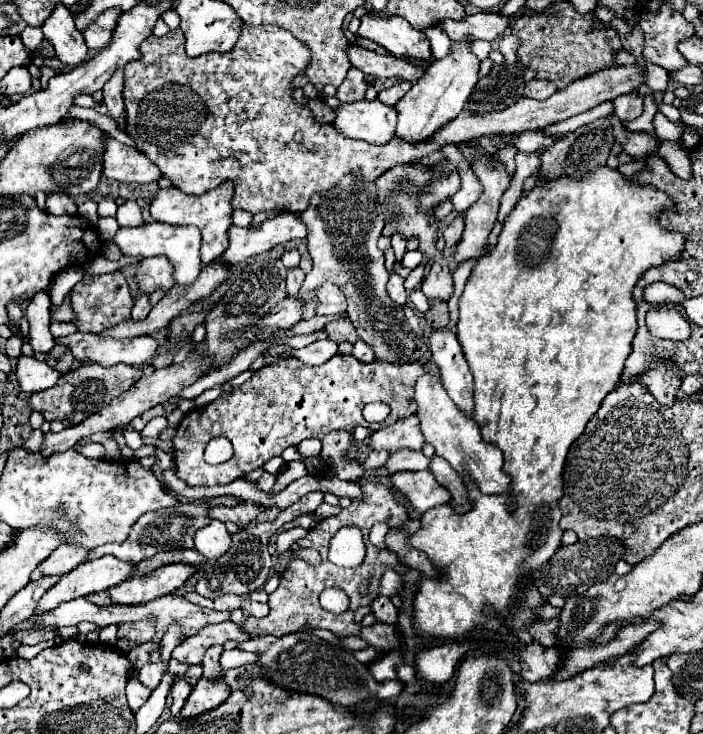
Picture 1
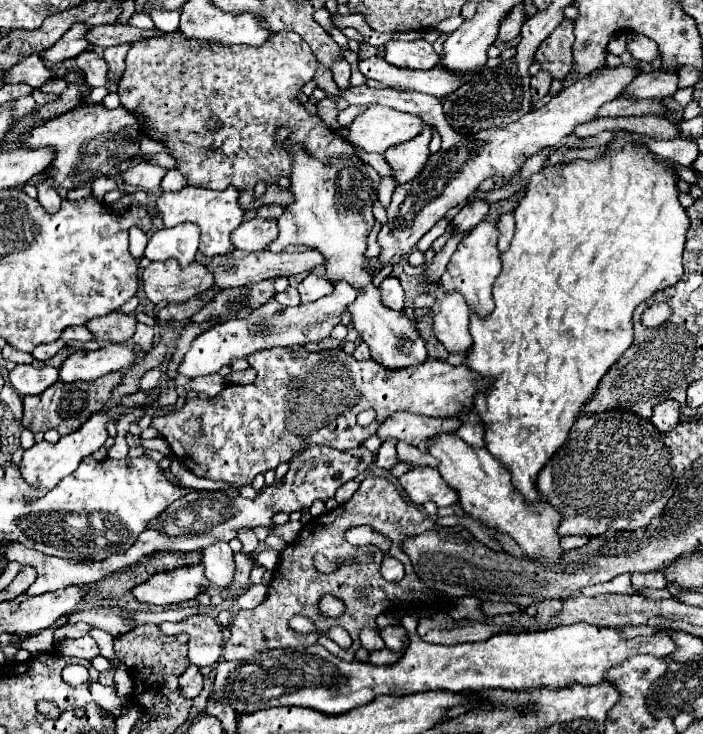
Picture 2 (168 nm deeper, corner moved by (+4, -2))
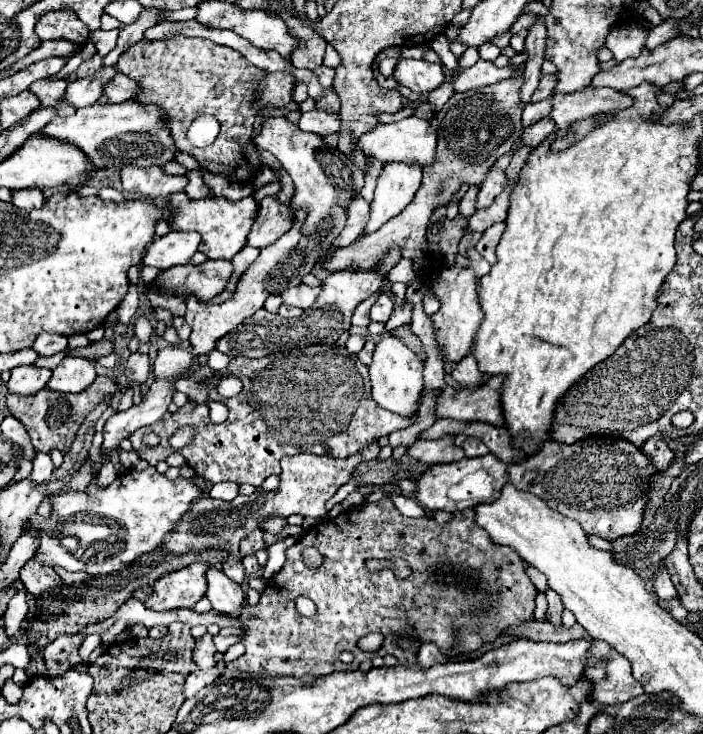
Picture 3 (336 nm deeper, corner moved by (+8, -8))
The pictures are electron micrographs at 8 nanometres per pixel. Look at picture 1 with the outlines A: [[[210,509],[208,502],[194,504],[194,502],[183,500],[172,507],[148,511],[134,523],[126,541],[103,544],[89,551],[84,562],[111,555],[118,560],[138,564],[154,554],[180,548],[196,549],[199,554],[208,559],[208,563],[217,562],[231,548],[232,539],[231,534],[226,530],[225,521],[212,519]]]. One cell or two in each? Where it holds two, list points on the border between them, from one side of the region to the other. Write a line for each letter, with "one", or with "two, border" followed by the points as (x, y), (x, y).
A: two, border (213, 519), (193, 536), (194, 548)

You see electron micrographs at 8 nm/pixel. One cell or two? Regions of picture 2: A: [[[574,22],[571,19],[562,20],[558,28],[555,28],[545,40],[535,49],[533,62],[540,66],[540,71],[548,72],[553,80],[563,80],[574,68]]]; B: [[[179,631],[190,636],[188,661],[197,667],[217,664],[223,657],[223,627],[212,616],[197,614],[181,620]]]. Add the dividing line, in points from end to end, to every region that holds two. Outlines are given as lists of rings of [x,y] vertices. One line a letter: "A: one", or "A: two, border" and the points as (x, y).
A: one
B: one

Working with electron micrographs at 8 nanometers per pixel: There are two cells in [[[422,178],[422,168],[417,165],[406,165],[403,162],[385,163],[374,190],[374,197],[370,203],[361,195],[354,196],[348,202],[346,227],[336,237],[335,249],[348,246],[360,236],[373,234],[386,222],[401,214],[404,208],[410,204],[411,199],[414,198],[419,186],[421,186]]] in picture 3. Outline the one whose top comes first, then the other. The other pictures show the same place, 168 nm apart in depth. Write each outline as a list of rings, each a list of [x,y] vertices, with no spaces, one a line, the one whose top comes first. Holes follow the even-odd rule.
[[[403,162],[385,163],[369,203],[370,215],[361,236],[373,234],[389,222],[414,198],[423,178],[422,168]]]
[[[361,195],[354,196],[347,204],[348,219],[342,233],[336,237],[335,249],[348,246],[361,236],[370,215],[369,202]]]

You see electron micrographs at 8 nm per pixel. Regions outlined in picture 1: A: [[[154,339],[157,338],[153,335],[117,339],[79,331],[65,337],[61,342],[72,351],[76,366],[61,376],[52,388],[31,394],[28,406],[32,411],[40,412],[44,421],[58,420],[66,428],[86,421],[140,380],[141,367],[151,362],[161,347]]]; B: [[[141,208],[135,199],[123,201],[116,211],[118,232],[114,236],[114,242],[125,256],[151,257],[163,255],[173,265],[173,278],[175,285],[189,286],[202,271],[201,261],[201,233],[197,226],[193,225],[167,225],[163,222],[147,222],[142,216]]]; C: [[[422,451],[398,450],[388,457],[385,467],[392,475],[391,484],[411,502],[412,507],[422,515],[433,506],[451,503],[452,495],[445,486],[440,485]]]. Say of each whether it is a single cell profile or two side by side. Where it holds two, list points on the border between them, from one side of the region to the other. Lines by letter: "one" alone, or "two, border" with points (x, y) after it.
A: two, border (76, 365), (78, 363), (90, 362), (109, 367), (123, 362), (140, 367)
B: two, border (147, 223), (133, 226), (119, 228)
C: two, border (428, 469), (401, 470), (392, 473)

